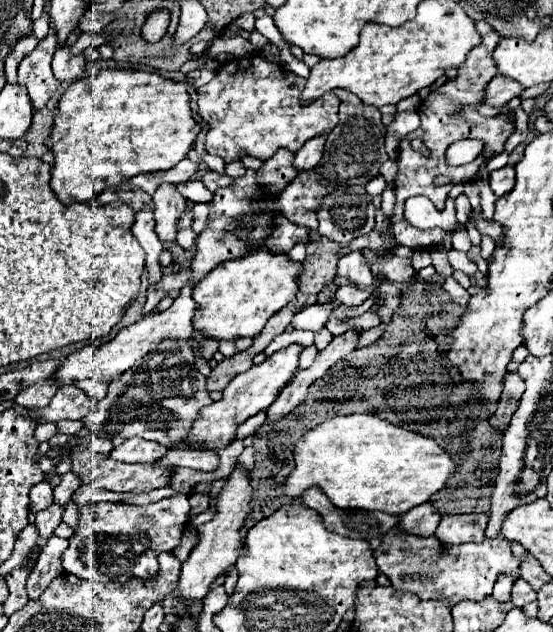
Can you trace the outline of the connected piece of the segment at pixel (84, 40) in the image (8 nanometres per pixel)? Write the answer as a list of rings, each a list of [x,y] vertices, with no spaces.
[[[81,33],[77,37],[77,41],[73,45],[69,45],[69,51],[71,53],[81,53],[83,49],[87,47],[97,47],[97,45],[103,45],[105,43],[105,35],[91,35],[91,33]]]

